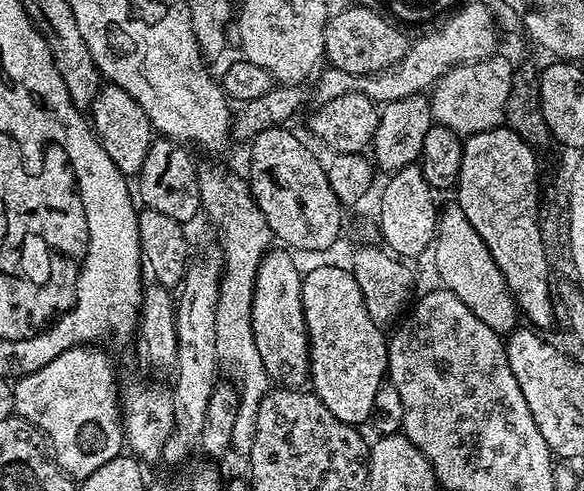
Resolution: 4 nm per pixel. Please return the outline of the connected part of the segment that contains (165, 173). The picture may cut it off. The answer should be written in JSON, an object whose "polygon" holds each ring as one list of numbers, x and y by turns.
{"polygon":[[170,138,152,139,149,154,145,154,145,166,141,166,137,177,138,199,143,199,142,203,146,207,180,222,188,222,187,220,193,219,195,215,199,216,201,212,201,194,198,192,198,178,195,173,197,160,186,151,190,152,180,141]]}

